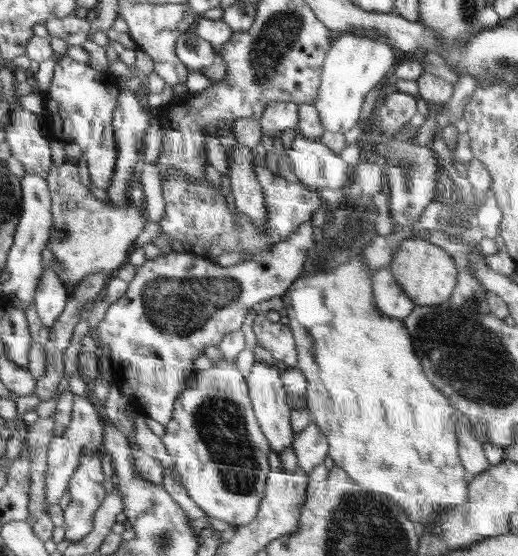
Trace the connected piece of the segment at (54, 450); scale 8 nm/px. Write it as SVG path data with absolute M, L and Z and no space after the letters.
M74 394L73 408L71 413L71 423L68 426L68 430L64 432L60 437L54 437L49 443L49 450L47 453L47 468L45 471L45 492L43 503L46 505L46 511L48 506L59 503L60 498L64 495L64 491L68 489L70 478L73 471L79 466L81 455L86 452L84 443L96 443L98 447L102 448L103 445L103 433L104 433L104 420L99 414L99 411L89 402L88 398L84 398L80 395Z

